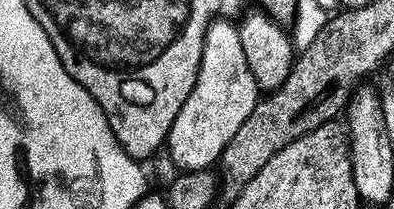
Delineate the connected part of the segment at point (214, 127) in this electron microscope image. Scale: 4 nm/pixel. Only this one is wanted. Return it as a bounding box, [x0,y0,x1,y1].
[164,18,259,172]

